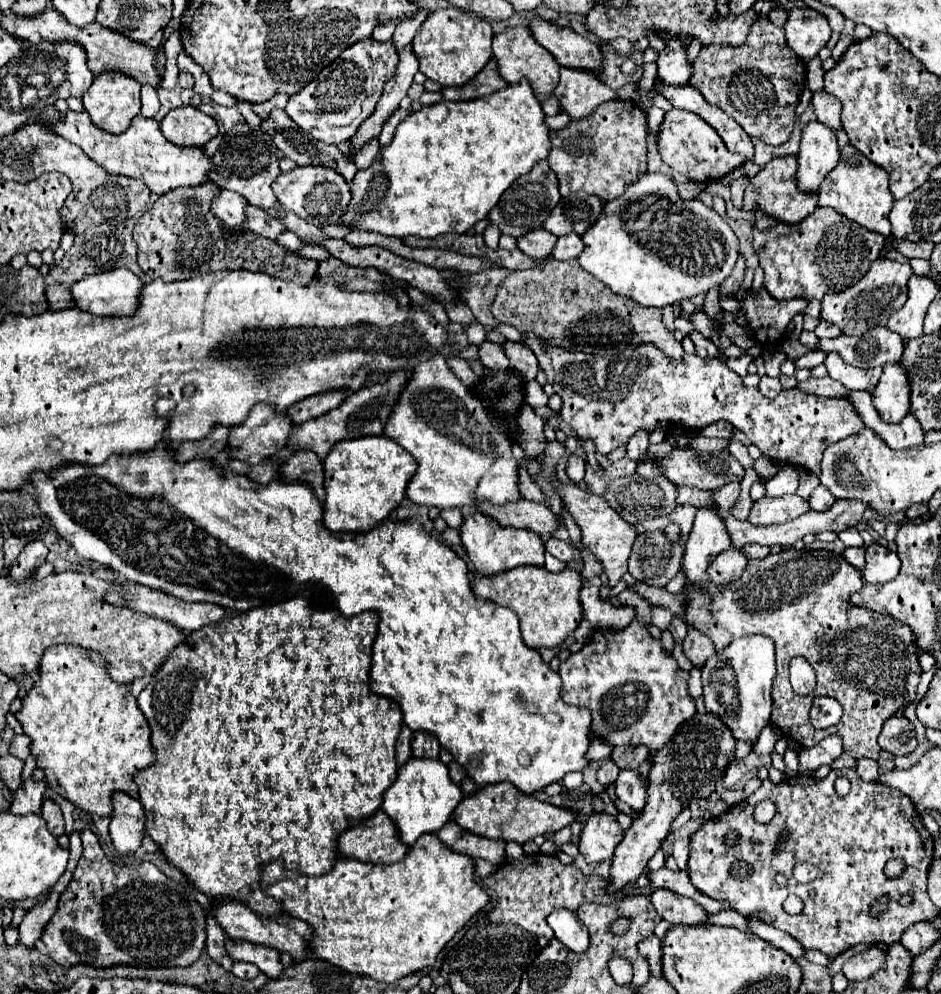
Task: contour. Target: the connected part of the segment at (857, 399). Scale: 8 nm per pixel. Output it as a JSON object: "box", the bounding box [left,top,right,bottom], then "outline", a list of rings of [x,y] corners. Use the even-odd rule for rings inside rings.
{"box":[850,392,924,448],"outline":[[[852,392],[850,400],[854,402],[858,414],[862,416],[866,428],[874,430],[890,448],[912,448],[922,446],[924,434],[916,418],[912,414],[906,414],[898,424],[888,424],[880,418],[876,408],[870,408],[870,394],[868,392]]]}

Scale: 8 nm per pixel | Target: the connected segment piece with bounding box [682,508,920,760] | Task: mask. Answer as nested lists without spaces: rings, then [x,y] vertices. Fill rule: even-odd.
[[[700,508],[694,520],[694,528],[688,536],[686,550],[684,550],[684,574],[686,574],[686,586],[692,586],[686,596],[686,614],[684,622],[692,628],[700,630],[704,636],[708,636],[716,650],[726,648],[732,640],[748,634],[764,634],[774,640],[776,646],[776,678],[772,686],[772,724],[778,726],[786,736],[796,740],[800,746],[810,748],[816,746],[822,738],[836,734],[844,740],[844,752],[856,760],[860,758],[872,758],[878,760],[878,736],[884,726],[884,722],[894,716],[894,712],[902,706],[908,706],[916,700],[916,684],[920,682],[920,666],[918,666],[918,646],[912,642],[912,632],[908,626],[900,626],[900,622],[892,622],[892,618],[880,618],[880,614],[872,614],[870,610],[860,610],[848,606],[850,594],[860,590],[864,586],[860,572],[852,570],[848,562],[844,562],[842,556],[826,552],[826,550],[784,550],[780,554],[768,554],[764,560],[750,560],[744,574],[730,582],[728,586],[714,586],[710,588],[710,582],[706,580],[706,568],[710,562],[718,556],[720,550],[730,548],[728,532],[724,530],[720,516],[716,510]],[[796,656],[804,656],[810,666],[816,672],[816,688],[806,694],[798,696],[788,680],[788,666],[790,660]],[[814,696],[832,696],[836,698],[842,708],[844,716],[842,720],[826,730],[818,730],[810,724],[808,712],[812,706]]]

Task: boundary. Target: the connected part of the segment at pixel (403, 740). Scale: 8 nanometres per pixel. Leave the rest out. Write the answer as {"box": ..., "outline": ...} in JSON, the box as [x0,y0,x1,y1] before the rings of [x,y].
{"box":[396,726,412,766],"outline":[[[404,726],[400,736],[398,736],[398,742],[396,742],[396,760],[398,760],[398,766],[404,766],[412,758],[410,738],[412,738],[412,730],[408,730],[408,726]]]}

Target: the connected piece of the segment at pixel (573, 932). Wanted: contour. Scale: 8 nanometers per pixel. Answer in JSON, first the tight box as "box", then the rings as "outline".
{"box":[546,910,588,952],"outline":[[[554,910],[546,922],[554,930],[554,938],[558,938],[564,948],[570,952],[588,950],[588,928],[584,928],[578,916],[570,910]]]}

